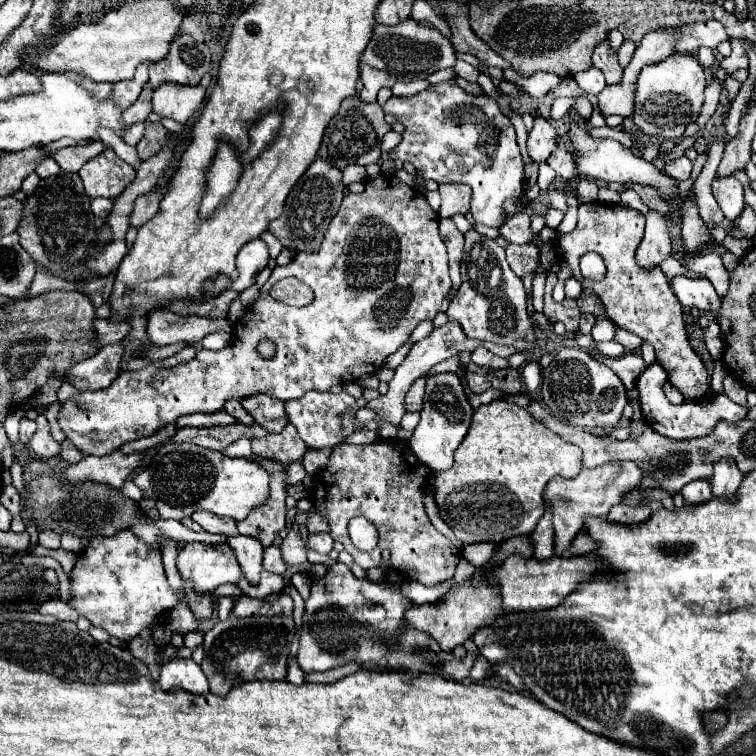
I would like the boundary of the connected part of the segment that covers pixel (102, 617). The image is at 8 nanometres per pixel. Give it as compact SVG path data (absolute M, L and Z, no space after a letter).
M130 530L118 532L116 536L94 536L90 540L90 546L80 552L78 562L72 570L72 592L74 592L74 600L70 602L76 612L80 616L86 616L94 626L106 630L110 636L120 638L120 640L132 640L134 636L138 636L138 632L146 626L154 626L156 624L156 616L164 610L174 608L178 602L188 602L190 610L196 614L196 618L210 618L212 616L212 596L210 594L200 594L200 592L192 592L192 588L188 588L188 584L184 584L184 592L176 594L168 582L166 582L166 574L162 568L162 554L154 548L150 548L148 544L144 544L142 540L138 540L134 534L130 534Z

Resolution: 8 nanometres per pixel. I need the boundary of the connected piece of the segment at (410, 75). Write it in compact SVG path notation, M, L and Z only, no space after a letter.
M406 18L396 26L378 24L360 58L360 64L372 66L376 70L384 70L400 82L410 82L418 78L424 80L442 68L454 66L454 62L456 62L456 56L450 40L444 38L432 24L416 22L414 18Z

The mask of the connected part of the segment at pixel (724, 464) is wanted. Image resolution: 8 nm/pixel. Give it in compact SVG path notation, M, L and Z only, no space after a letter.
M722 458L714 462L714 476L712 476L712 492L714 496L734 496L742 480L742 472L738 470L732 458Z

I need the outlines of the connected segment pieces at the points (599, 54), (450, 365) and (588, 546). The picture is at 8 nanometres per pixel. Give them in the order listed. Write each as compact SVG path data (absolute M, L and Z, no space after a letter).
M600 42L592 54L592 64L598 66L606 78L606 84L620 84L622 82L622 74L624 70L620 68L618 60L616 60L616 54L608 48L608 42Z
M454 356L448 360L445 360L443 362L436 364L435 366L433 366L432 369L430 369L426 377L429 377L432 374L444 373L444 372L449 372L449 371L454 372L460 378L463 372L463 368L462 368L462 365L460 363L458 356Z
M580 530L580 534L574 538L572 546L570 546L570 554L578 556L578 554L588 554L592 550L592 540L588 540L584 536L584 530Z

